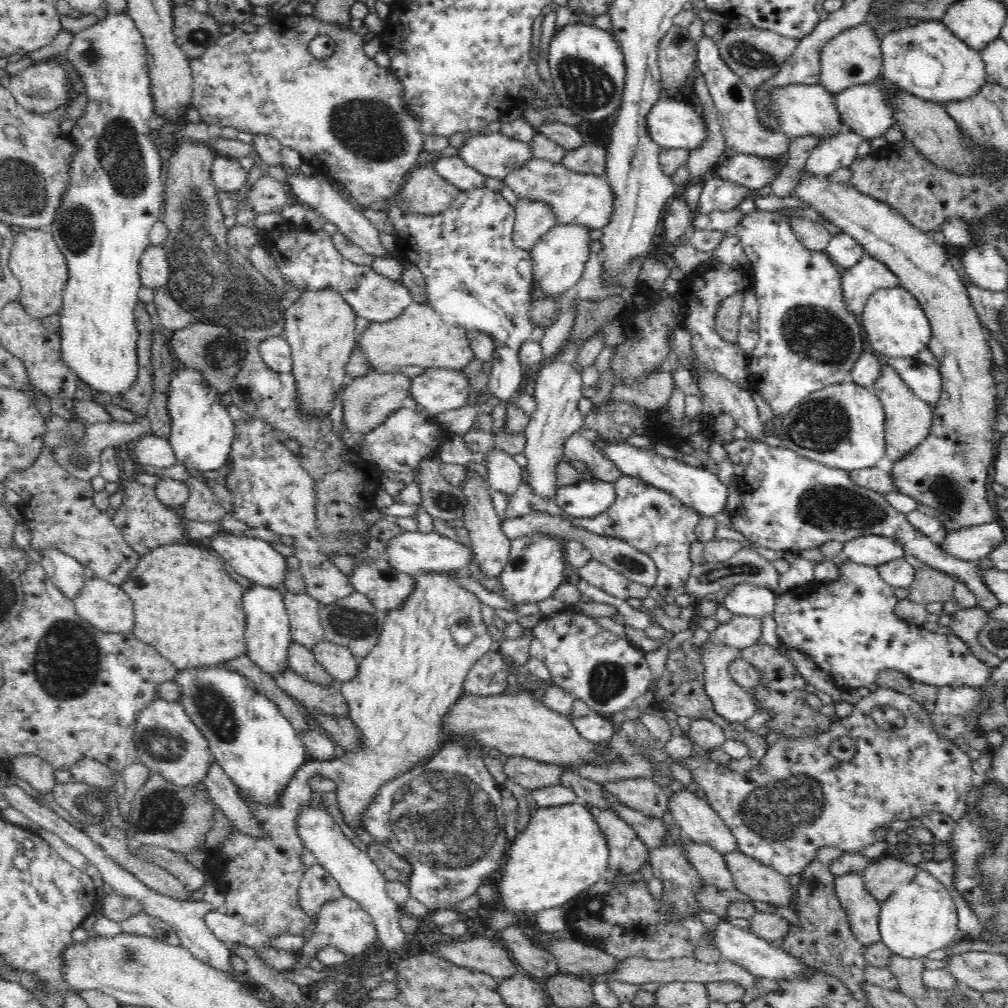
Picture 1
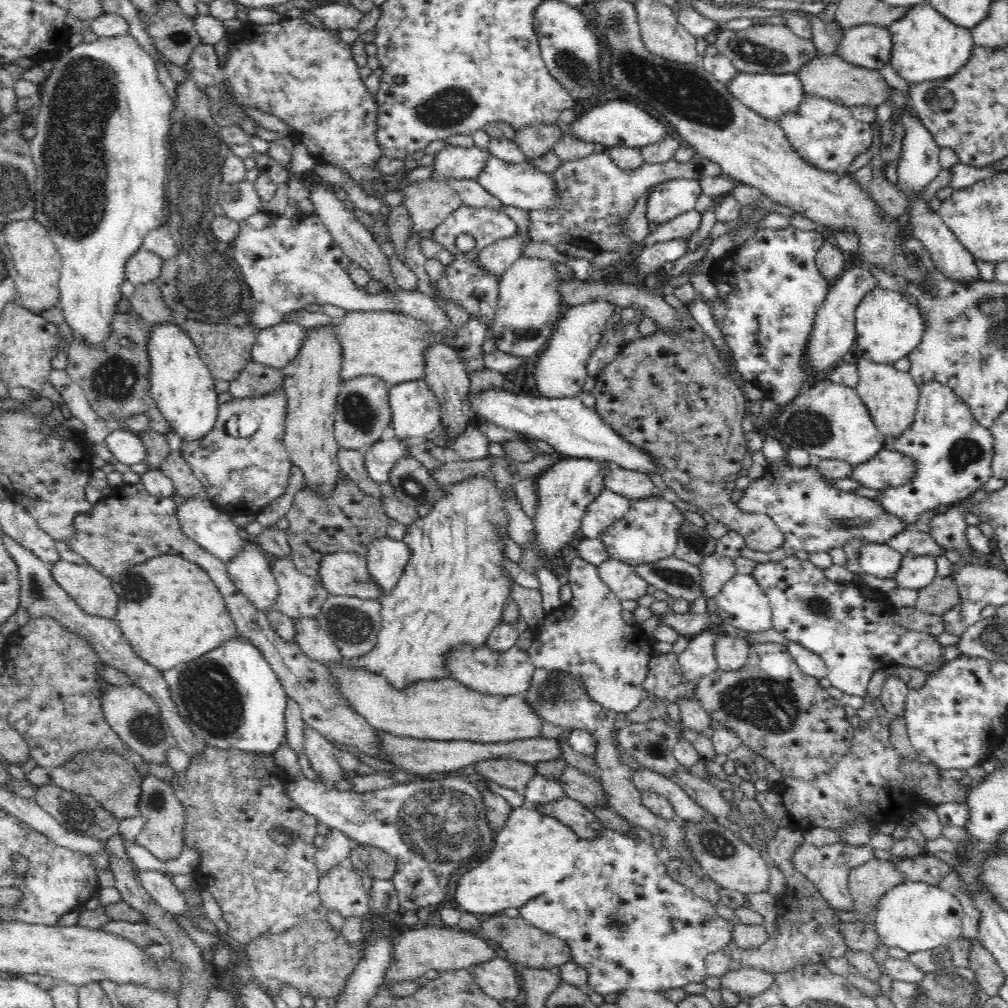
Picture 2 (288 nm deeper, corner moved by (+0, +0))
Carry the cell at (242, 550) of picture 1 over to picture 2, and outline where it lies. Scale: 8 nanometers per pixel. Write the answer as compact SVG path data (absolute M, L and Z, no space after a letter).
M206 496L206 500L204 498L186 498L184 502L178 504L176 518L180 522L182 534L188 540L192 540L194 544L198 544L206 552L218 556L220 560L224 560L228 564L230 560L234 560L234 556L238 556L242 552L242 546L246 544L246 536L240 530L240 526L236 526L236 522L226 512L216 508L214 504L216 502L212 498L208 498L208 496Z

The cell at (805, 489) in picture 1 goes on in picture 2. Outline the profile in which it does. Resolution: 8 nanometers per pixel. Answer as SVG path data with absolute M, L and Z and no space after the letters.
M788 456L778 466L768 464L764 478L752 482L750 488L744 492L744 498L736 504L740 510L750 514L768 514L778 524L780 532L786 536L784 546L770 554L750 550L744 540L734 532L728 532L726 536L718 538L718 556L734 560L748 558L756 564L782 562L786 556L796 556L796 552L830 552L834 548L844 548L848 540L864 540L866 544L886 544L886 540L898 536L898 532L904 532L908 528L902 520L898 520L898 516L890 516L888 512L884 512L876 500L834 490L826 484L824 476L820 476L816 468L796 468L794 464L790 464Z

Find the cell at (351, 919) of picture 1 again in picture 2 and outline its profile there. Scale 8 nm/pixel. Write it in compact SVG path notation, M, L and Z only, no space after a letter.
M350 860L330 868L326 876L320 878L318 894L328 910L338 910L344 918L370 914L364 876L354 870Z

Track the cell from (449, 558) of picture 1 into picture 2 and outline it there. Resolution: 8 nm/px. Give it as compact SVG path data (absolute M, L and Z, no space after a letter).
M390 538L376 540L370 546L370 550L366 554L366 562L368 562L368 572L374 580L374 584L378 584L378 588L380 588L378 600L388 596L396 588L398 580L404 576L410 556L412 554L404 542L396 542Z

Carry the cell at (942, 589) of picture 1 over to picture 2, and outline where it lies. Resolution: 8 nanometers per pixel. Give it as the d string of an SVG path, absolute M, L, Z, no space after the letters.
M936 578L930 586L920 590L916 608L930 616L942 616L960 604L960 588L948 578Z

